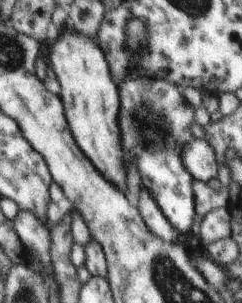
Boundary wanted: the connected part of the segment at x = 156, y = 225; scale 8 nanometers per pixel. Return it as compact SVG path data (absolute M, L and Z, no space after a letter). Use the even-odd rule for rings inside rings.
M141 185L137 208L152 234L160 237L162 241L168 241L168 243L177 241L179 231L172 227L172 224L164 217L164 213L156 205L156 201L152 199L150 191L144 189L144 185Z

